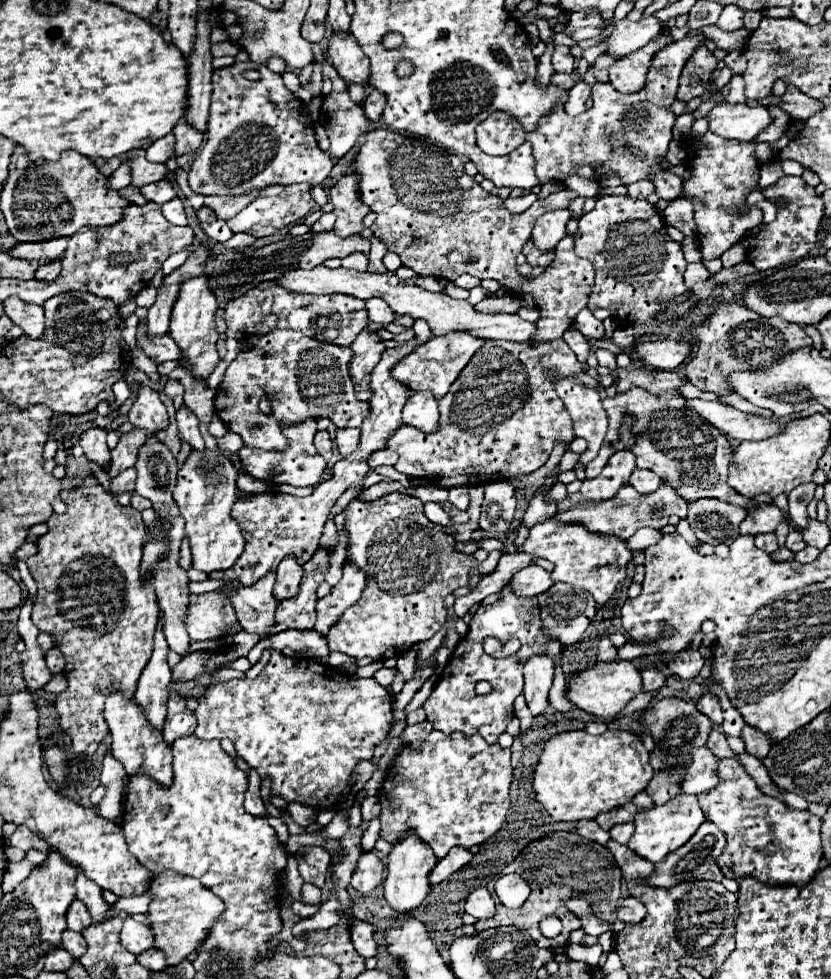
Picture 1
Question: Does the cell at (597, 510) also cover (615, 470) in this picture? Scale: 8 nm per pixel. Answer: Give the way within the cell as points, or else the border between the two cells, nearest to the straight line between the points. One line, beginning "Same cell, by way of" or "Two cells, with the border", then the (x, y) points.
Two cells, with the border (558, 513), (569, 511), (572, 507), (577, 507), (578, 505), (583, 505), (587, 502), (609, 501), (618, 494), (618, 491), (624, 485), (629, 484)

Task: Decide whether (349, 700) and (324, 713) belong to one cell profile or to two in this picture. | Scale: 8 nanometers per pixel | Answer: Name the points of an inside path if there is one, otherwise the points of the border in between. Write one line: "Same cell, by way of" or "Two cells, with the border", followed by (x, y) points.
Same cell, by way of (337, 711)

